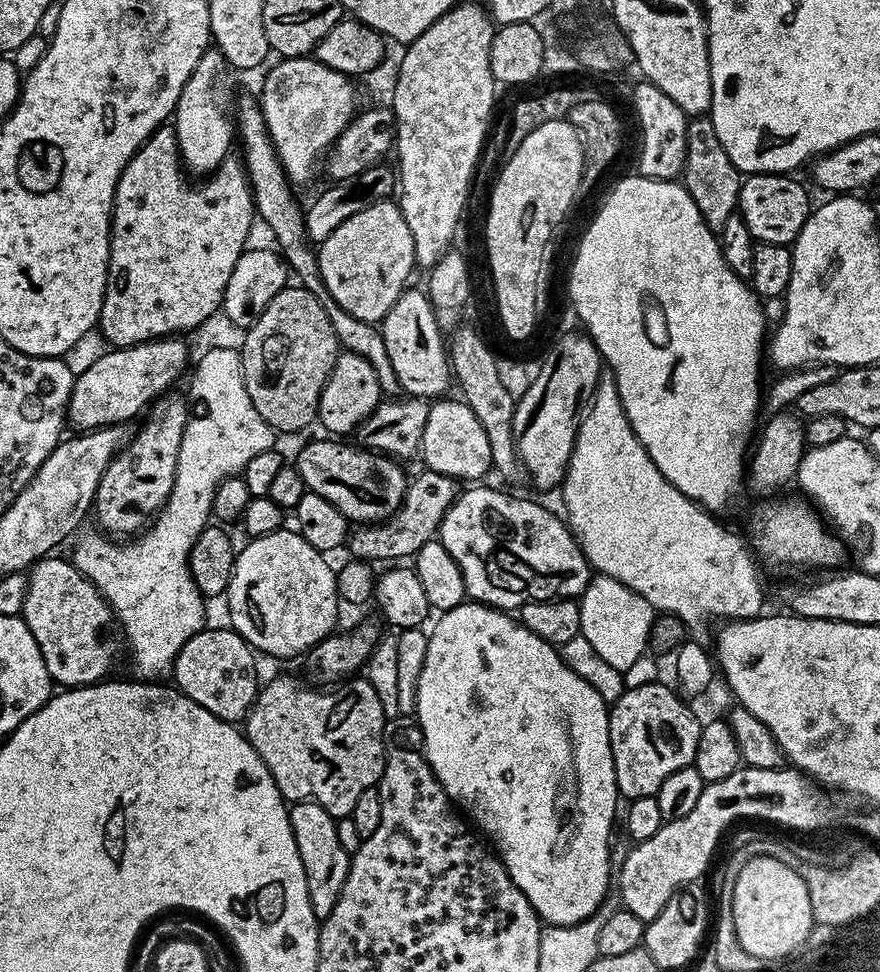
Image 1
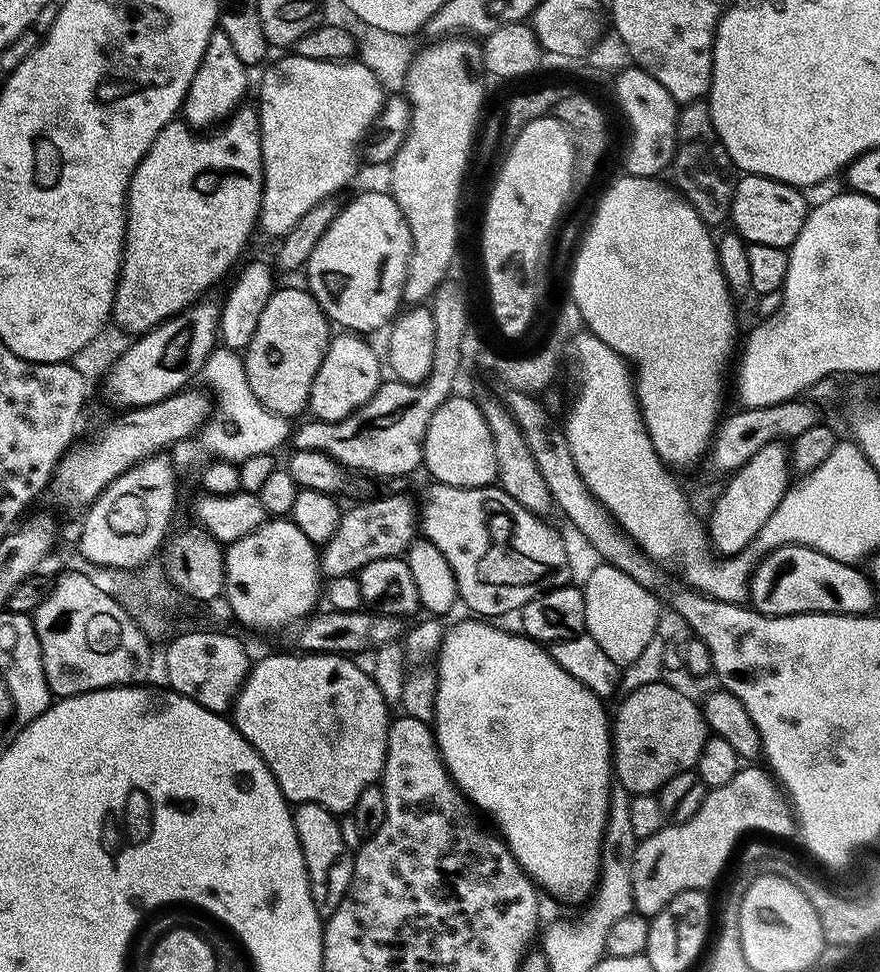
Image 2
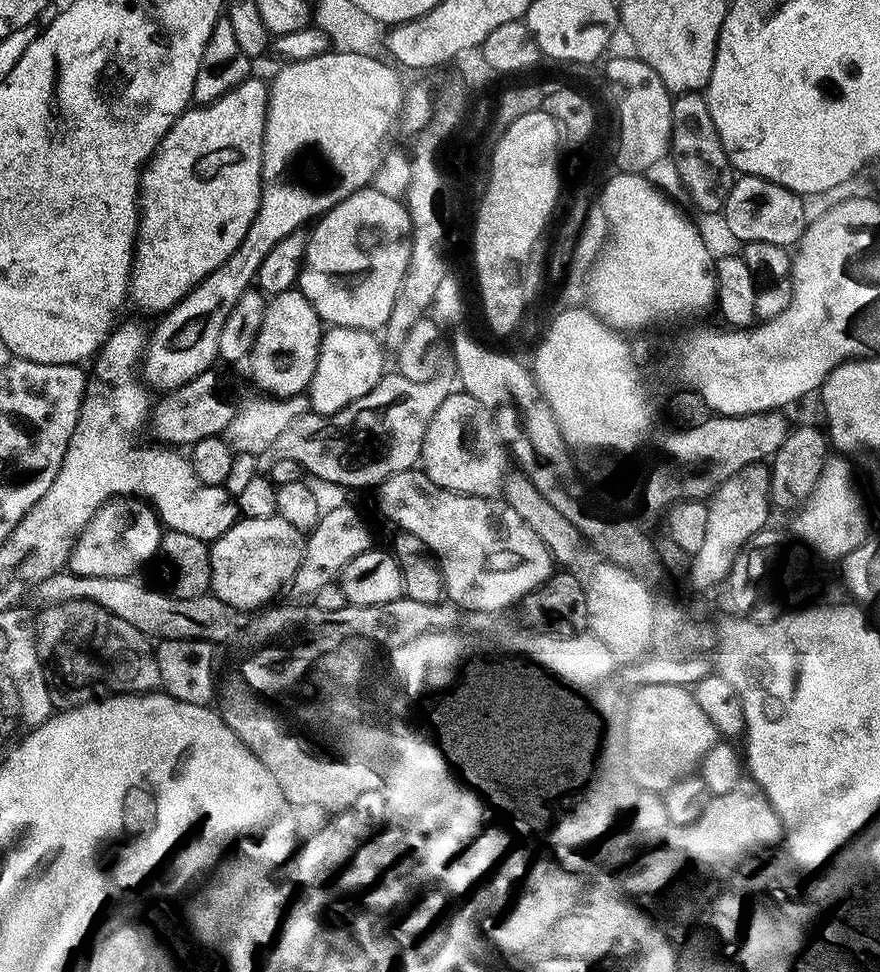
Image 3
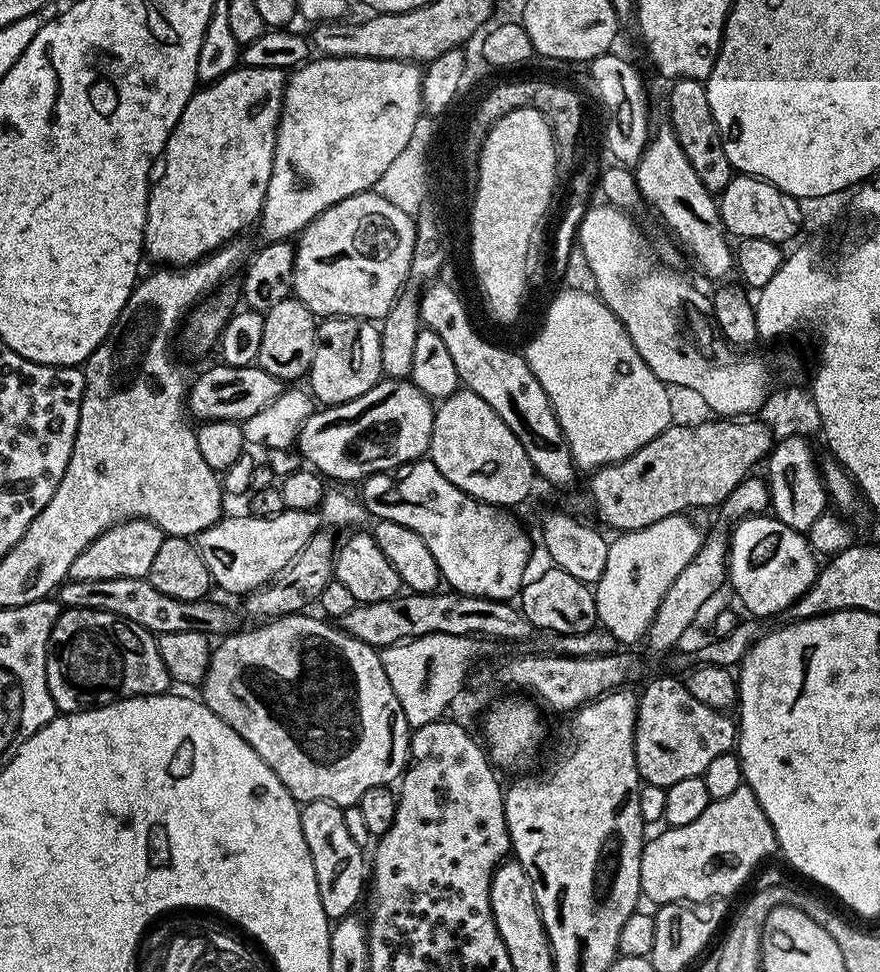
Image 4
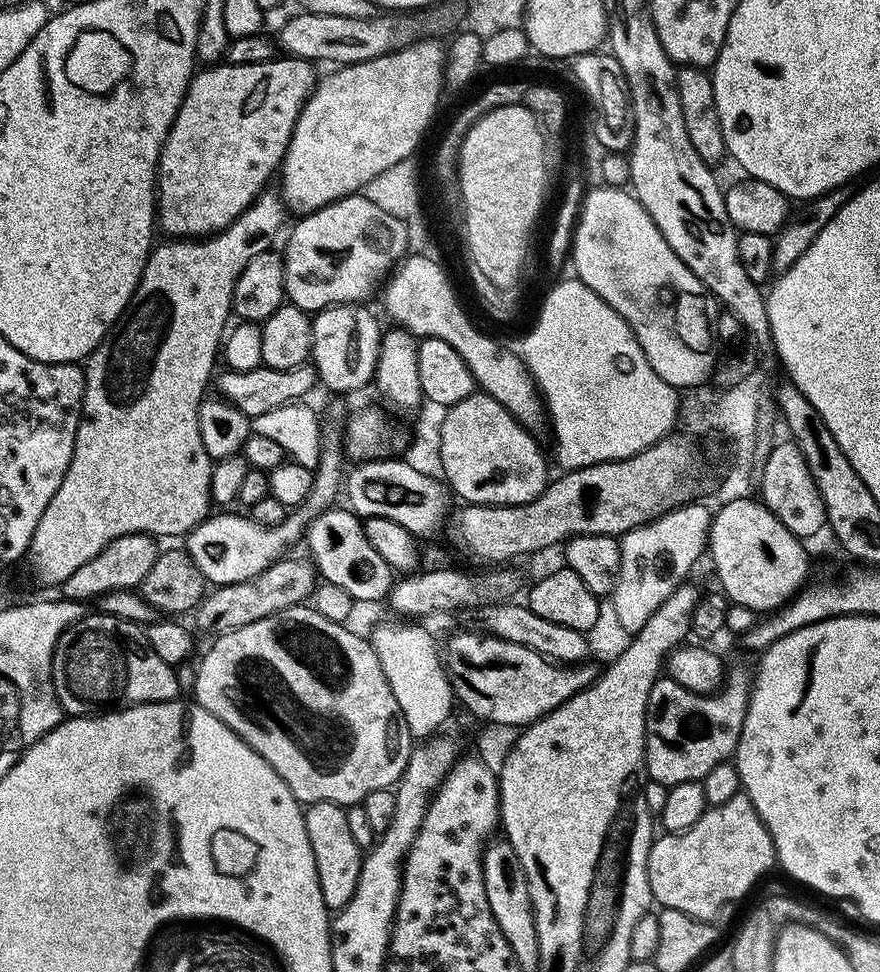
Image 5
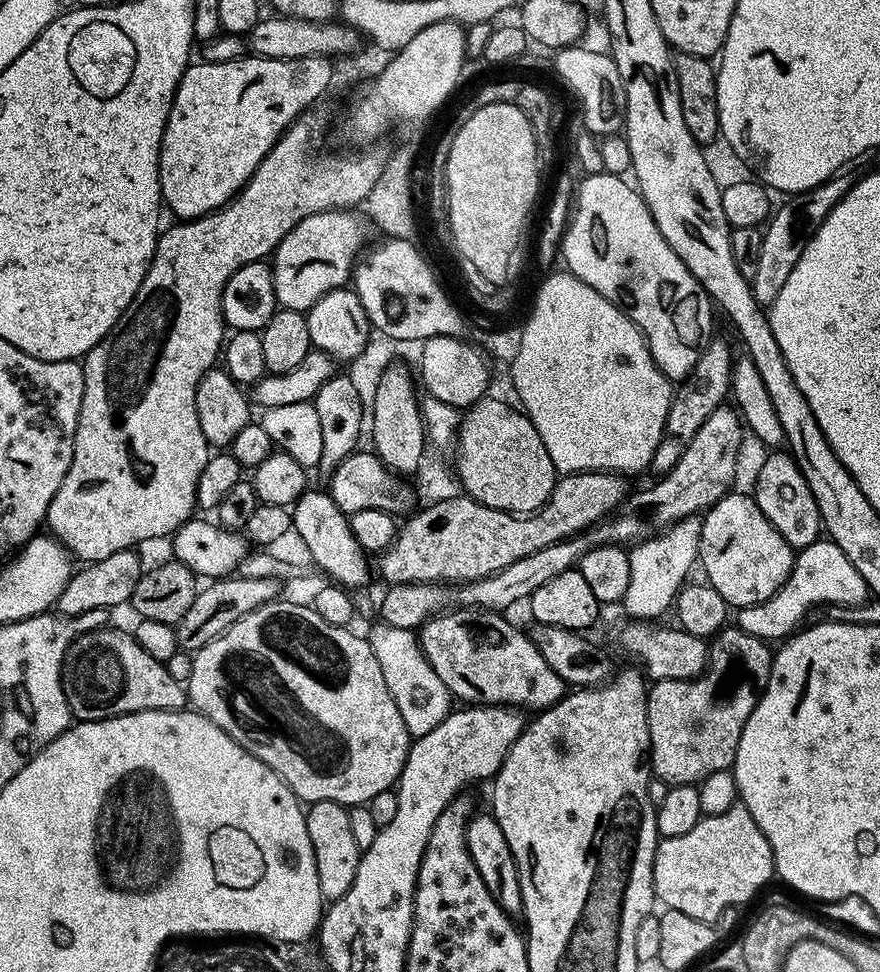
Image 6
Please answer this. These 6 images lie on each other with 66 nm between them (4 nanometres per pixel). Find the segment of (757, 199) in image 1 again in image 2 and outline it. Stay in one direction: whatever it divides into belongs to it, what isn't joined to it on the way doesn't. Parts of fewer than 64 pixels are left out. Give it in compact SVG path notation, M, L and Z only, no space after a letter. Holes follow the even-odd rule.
M741 175L735 181L732 190L732 211L730 213L730 224L736 227L736 232L741 241L748 244L761 244L762 246L778 246L787 249L796 241L798 234L802 230L802 226L806 222L810 211L809 201L804 201L805 193L786 182L778 182L774 178L766 178L765 176L749 176Z

